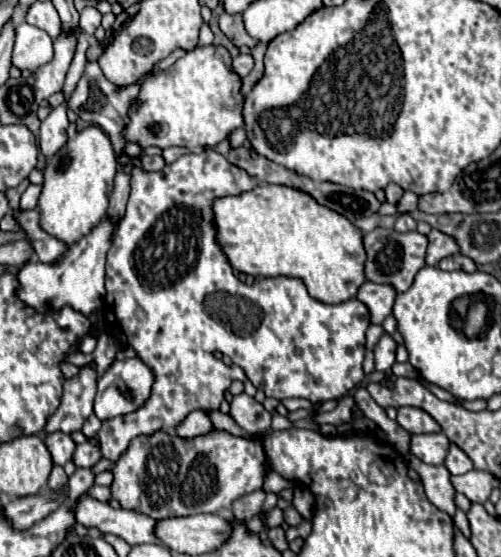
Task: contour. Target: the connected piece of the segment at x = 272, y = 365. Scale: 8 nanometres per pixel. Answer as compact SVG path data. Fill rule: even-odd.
M213 149L187 153L157 173L145 173L141 167L133 169L131 197L119 223L119 239L115 235L115 245L111 245L107 253L107 295L103 317L111 319L107 321L111 323L111 333L115 317L119 335L127 345L135 347L139 359L153 369L157 385L153 387L153 397L149 397L143 409L129 413L129 417L109 419L101 425L97 439L105 459L115 463L135 437L175 429L193 411L219 411L225 391L235 379L247 381L249 377L257 389L279 401L303 397L311 403L339 399L363 383L365 333L371 325L371 315L365 303L359 299L349 299L341 305L321 303L309 295L301 279L283 275L263 277L261 281L265 281L265 291L261 291L257 283L243 283L233 273L227 255L217 243L213 203L221 197L241 195L255 187L257 179L229 163ZM215 353L229 355L235 365L227 367Z

